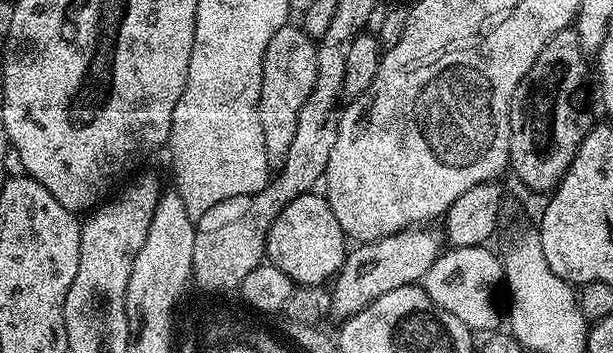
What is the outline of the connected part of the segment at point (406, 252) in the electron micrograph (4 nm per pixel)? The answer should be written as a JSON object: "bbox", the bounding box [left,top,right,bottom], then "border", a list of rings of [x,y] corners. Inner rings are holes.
{"bbox":[331,227,442,319],"border":[[[413,227],[411,229],[403,229],[401,233],[394,235],[386,235],[377,241],[365,241],[355,246],[356,250],[349,252],[344,258],[344,265],[340,268],[340,272],[334,278],[334,286],[331,288],[332,310],[331,316],[339,319],[347,319],[353,317],[358,311],[362,311],[370,303],[374,303],[374,299],[382,299],[382,295],[386,295],[386,291],[398,291],[398,287],[406,287],[423,282],[426,271],[430,271],[430,267],[442,252],[442,233],[436,227]]]}

